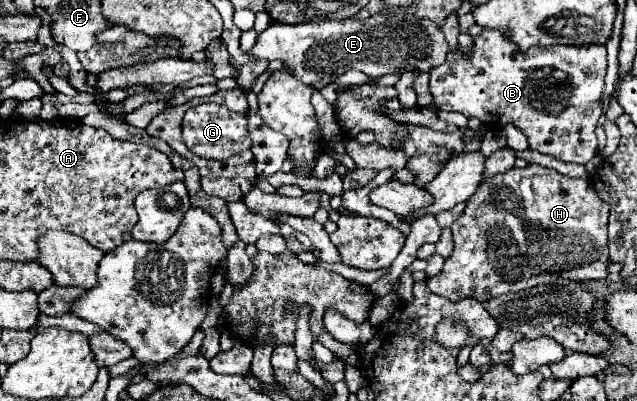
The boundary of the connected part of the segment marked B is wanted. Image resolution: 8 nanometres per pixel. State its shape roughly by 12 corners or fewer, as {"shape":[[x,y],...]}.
{"shape":[[500,30],[430,72],[440,110],[598,152],[606,46],[510,52]]}

